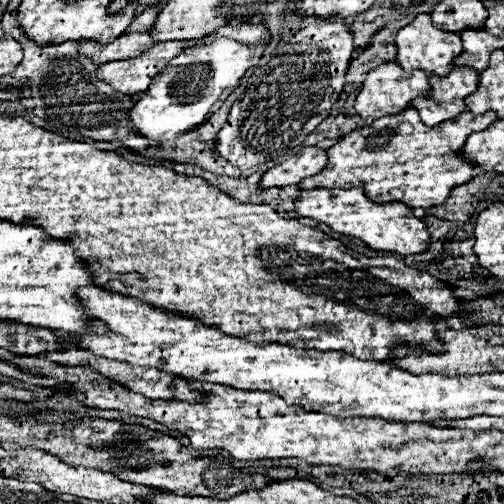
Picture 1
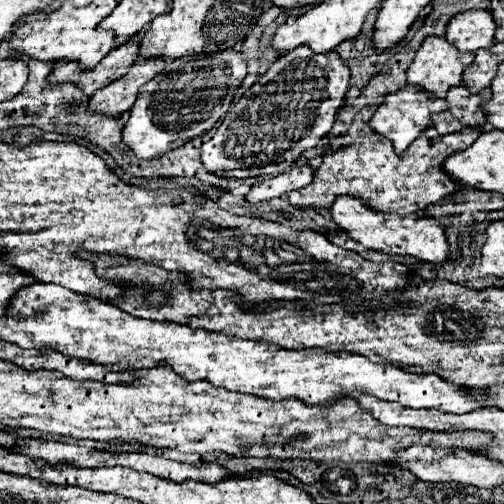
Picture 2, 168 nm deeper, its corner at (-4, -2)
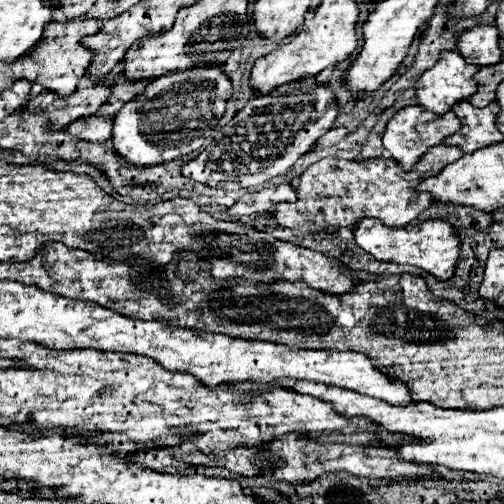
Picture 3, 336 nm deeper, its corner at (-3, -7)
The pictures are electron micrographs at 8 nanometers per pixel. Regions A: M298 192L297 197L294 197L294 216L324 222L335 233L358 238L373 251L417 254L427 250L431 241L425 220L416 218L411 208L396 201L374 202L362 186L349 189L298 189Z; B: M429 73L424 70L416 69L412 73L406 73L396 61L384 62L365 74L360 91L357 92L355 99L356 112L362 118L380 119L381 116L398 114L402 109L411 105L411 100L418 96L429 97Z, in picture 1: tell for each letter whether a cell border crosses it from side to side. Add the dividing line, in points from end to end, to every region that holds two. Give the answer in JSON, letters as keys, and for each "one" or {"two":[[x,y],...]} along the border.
{"A":"one","B":"one"}

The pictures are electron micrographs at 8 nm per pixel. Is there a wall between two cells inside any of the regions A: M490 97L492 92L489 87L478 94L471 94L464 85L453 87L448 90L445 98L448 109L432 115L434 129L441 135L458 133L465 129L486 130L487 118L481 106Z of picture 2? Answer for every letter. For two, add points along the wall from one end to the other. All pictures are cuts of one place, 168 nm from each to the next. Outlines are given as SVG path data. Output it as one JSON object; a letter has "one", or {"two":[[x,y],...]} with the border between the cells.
{"A":"one"}

